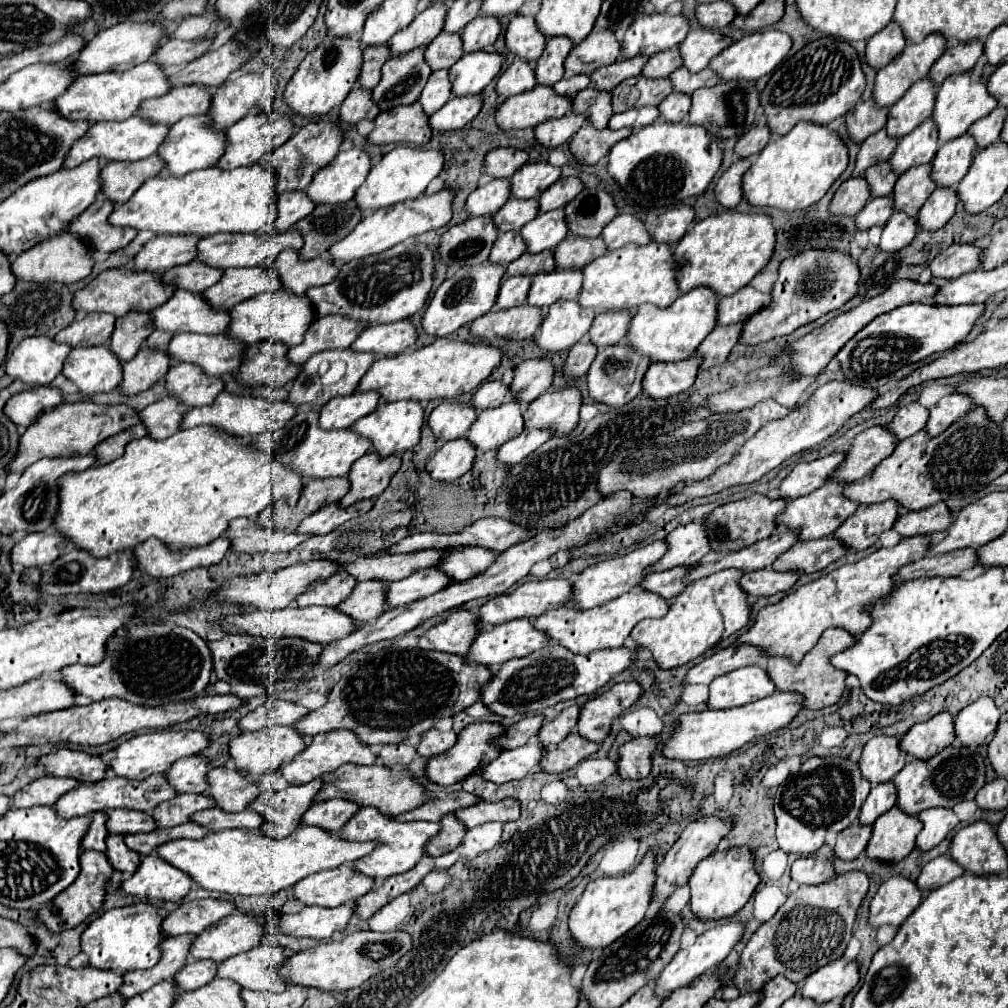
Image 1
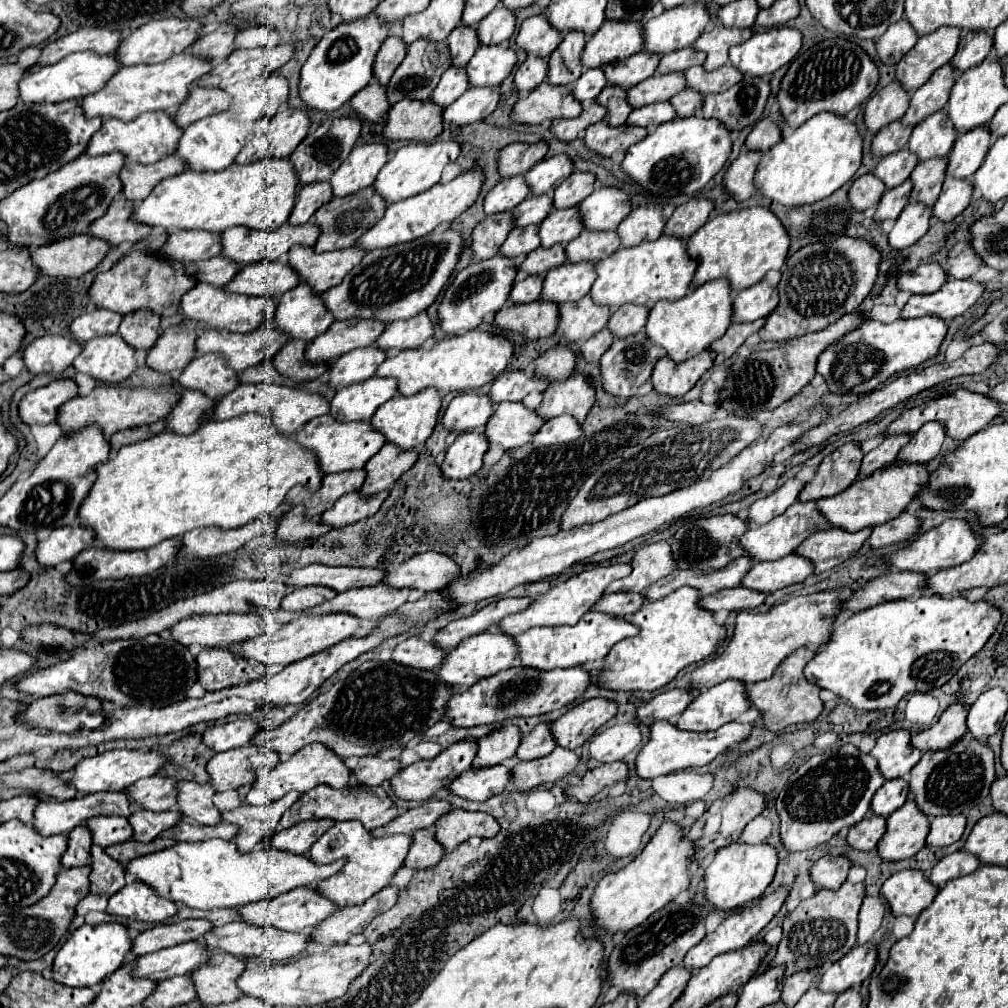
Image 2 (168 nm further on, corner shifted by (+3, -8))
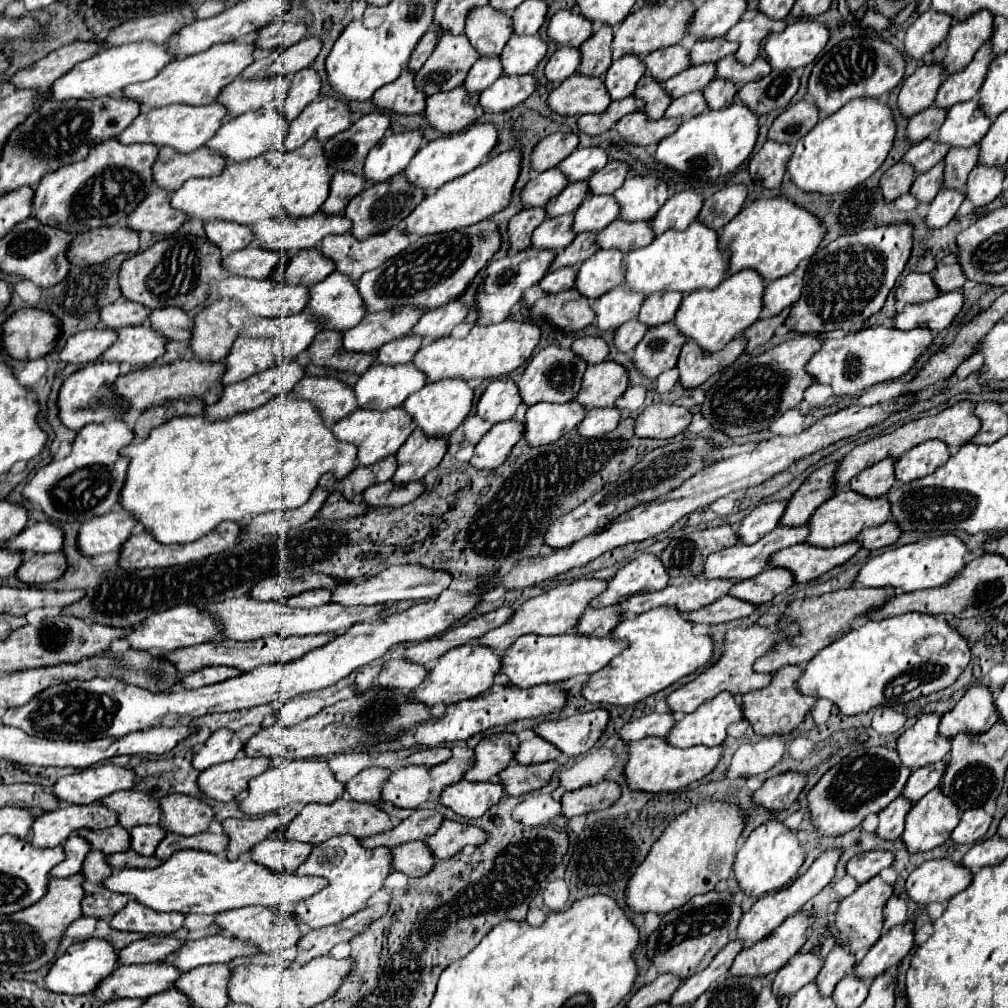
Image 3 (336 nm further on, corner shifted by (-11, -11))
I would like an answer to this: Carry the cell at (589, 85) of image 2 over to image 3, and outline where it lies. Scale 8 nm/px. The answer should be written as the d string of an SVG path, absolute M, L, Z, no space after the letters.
M623 56L609 66L603 84L611 100L621 100L633 94L635 84L643 74L645 74L645 66L639 56Z

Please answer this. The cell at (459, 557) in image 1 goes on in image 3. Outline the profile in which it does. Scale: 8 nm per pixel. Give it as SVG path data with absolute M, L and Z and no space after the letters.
M397 564L389 566L387 570L379 572L377 576L369 580L357 580L351 584L343 584L335 588L335 596L331 602L347 604L347 606L357 606L357 604L379 604L379 602L397 602L397 600L429 600L439 596L449 584L453 582L453 576L447 570L437 570L437 568L427 568L421 564Z

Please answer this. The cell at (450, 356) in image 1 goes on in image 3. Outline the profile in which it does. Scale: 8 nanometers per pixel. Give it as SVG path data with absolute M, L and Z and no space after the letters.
M505 320L501 324L473 326L471 332L461 340L447 336L439 338L437 342L435 340L425 342L413 356L413 366L427 376L427 382L439 382L447 378L461 378L465 382L475 378L481 380L503 378L529 360L533 348L539 342L539 336L541 336L539 326L533 322Z

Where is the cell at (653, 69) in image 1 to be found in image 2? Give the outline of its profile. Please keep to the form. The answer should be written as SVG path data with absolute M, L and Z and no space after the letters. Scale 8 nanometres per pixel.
M685 47L673 53L667 53L661 57L661 63L657 67L657 73L675 73L675 71L685 71L693 65L703 65L705 63L705 53L699 53L693 47Z

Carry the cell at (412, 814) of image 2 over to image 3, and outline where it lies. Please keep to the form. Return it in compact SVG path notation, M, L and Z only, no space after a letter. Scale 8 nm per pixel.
M413 810L413 814L405 818L393 830L363 838L363 846L365 848L377 848L377 846L393 848L411 840L427 840L439 828L441 822L443 822L443 816L435 810Z

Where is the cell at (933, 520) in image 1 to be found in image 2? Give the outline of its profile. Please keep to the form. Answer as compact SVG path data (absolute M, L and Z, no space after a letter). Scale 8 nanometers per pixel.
M901 513L901 515L893 517L891 521L875 525L871 529L871 535L869 535L867 541L873 549L879 549L879 547L885 547L885 545L907 541L917 529L919 529L917 517L909 515L909 513Z

